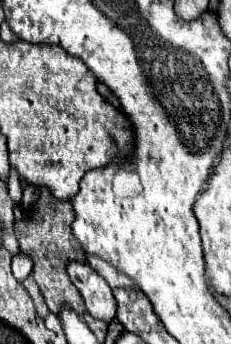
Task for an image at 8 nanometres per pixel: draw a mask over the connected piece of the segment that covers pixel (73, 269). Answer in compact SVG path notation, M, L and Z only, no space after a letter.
M70 261L66 265L66 273L70 281L76 285L76 289L80 291L86 311L96 319L112 321L116 315L116 299L108 283L86 263L78 263L78 261Z

